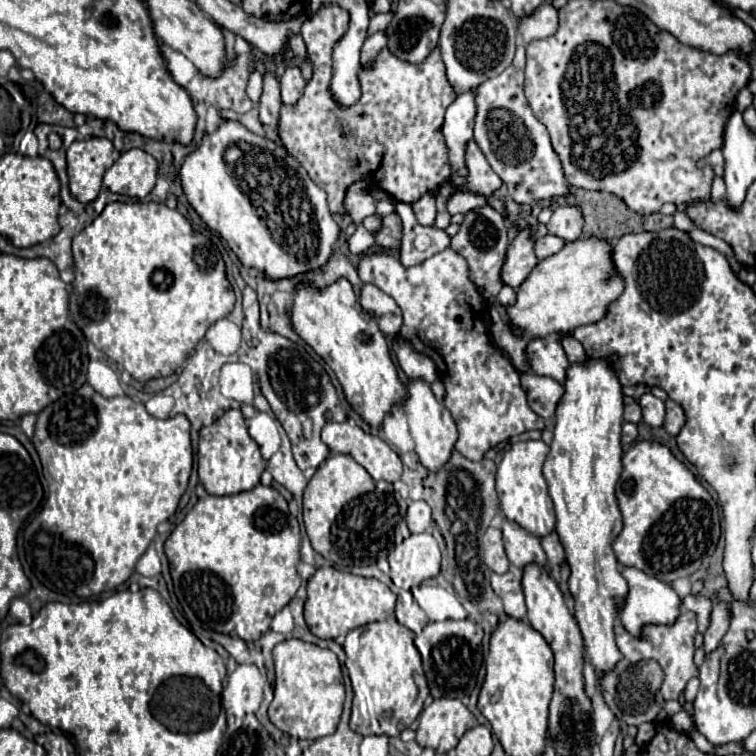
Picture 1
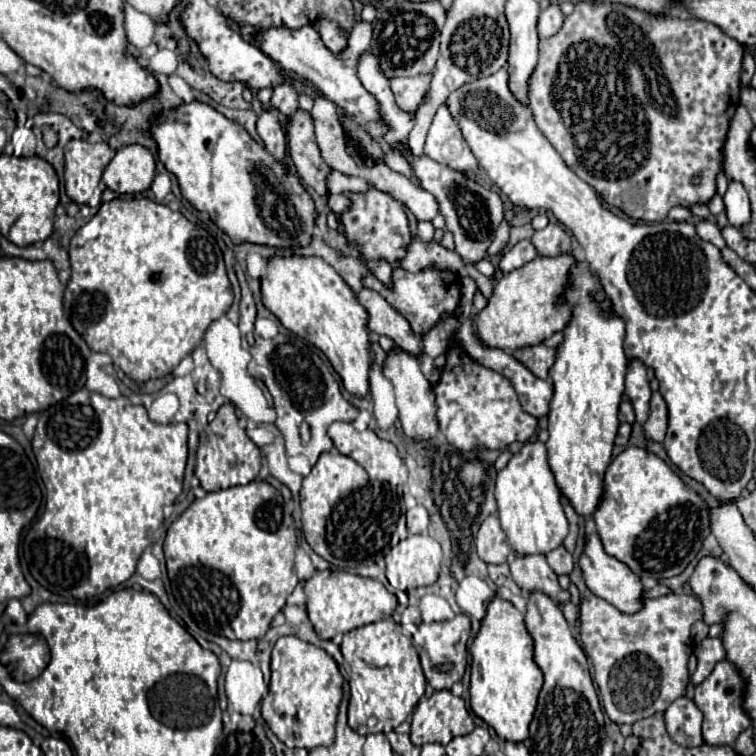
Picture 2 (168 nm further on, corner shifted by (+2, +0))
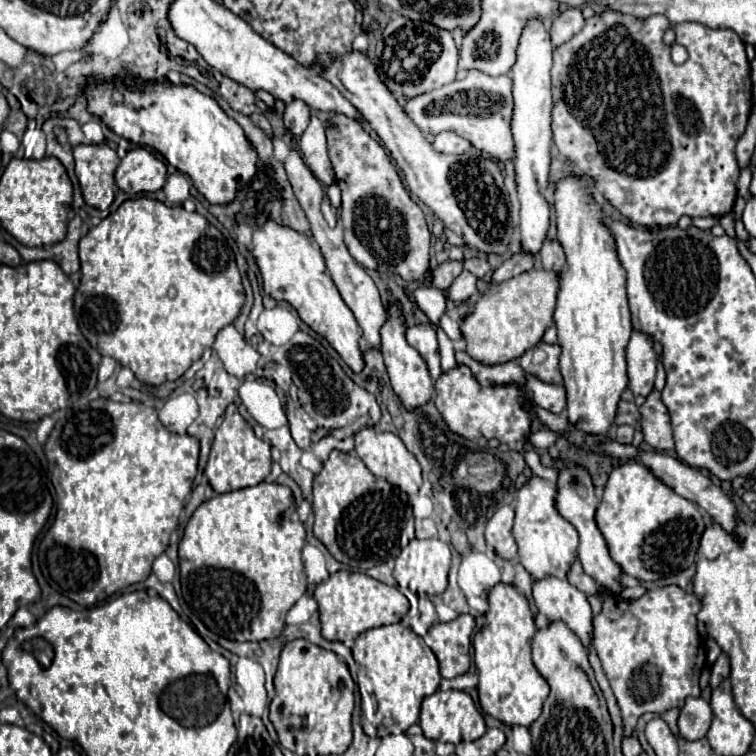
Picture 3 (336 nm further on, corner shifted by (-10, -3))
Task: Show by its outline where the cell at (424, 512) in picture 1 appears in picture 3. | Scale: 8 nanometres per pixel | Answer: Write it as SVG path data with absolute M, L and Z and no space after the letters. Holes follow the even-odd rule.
M418 519L416 521L416 537L418 539L426 539L426 537L438 537L438 529L434 519Z

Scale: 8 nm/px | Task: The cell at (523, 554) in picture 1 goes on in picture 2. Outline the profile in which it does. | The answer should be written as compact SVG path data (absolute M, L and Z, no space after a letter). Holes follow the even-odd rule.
M514 554L514 560L510 562L510 572L514 582L528 594L542 592L550 596L558 604L566 604L570 600L570 592L562 590L558 584L558 576L548 568L548 562L544 556L518 556Z

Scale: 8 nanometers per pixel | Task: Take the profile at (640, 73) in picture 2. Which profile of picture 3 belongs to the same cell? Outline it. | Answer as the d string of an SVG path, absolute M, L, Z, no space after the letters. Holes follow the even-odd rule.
M602 11L594 17L586 19L586 25L580 33L576 33L570 41L562 43L554 49L554 67L552 67L552 139L558 147L560 155L564 155L580 173L588 175L594 187L632 223L644 227L670 227L676 225L682 215L690 217L722 217L732 211L736 201L736 181L740 175L740 167L734 157L734 147L740 135L744 133L750 109L752 109L752 81L750 81L750 63L746 59L744 41L734 31L716 31L704 27L702 23L676 23L672 25L666 15L650 15L646 19L638 19L634 15L624 15L620 11ZM668 29L676 31L676 43L684 45L688 51L688 59L682 65L674 65L670 59L670 47L664 43L664 33Z

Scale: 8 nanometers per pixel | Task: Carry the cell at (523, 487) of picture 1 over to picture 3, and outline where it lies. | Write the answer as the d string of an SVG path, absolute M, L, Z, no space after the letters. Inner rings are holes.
M532 475L516 491L516 519L512 533L518 543L518 559L534 579L542 579L546 575L566 577L576 559L578 531L556 511L556 487L546 479Z

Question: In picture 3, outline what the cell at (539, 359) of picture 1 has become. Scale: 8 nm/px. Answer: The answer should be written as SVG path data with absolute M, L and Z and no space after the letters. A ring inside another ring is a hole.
M542 341L520 357L520 367L546 383L562 383L558 359L560 359L560 345L548 345Z

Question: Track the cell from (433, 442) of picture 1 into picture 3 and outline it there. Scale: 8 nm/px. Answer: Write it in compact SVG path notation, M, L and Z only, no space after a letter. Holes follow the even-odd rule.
M392 305L388 321L380 329L382 347L384 347L382 355L384 355L384 363L386 363L394 393L400 397L402 405L408 411L414 411L414 409L426 405L434 397L434 381L432 381L432 377L428 373L428 367L426 367L424 359L420 357L420 353L414 347L408 345L408 341L404 337L404 331L406 331L406 327L404 327L404 317L402 317L402 311L400 311L400 305Z

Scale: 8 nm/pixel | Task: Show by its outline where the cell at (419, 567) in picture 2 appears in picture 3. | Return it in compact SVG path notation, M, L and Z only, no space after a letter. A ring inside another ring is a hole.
M434 537L411 540L395 560L393 575L397 581L399 591L406 596L410 603L409 611L403 617L402 623L421 637L428 633L434 622L438 622L435 606L430 603L428 597L444 593L444 589L448 585L450 559L452 559L450 547L444 541Z

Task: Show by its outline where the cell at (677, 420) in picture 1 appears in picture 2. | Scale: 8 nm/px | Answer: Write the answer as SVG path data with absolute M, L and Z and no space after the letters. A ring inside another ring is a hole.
M654 392L650 398L650 416L644 422L644 436L652 442L662 442L666 436L666 426L668 426L668 410L664 398L658 392Z

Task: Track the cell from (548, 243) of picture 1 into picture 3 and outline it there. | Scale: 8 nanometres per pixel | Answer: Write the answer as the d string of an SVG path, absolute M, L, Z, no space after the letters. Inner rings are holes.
M524 251L516 253L494 271L492 281L500 283L500 281L506 281L506 279L512 279L512 277L524 273L524 271L530 271L534 265L536 265L536 255L524 255Z

